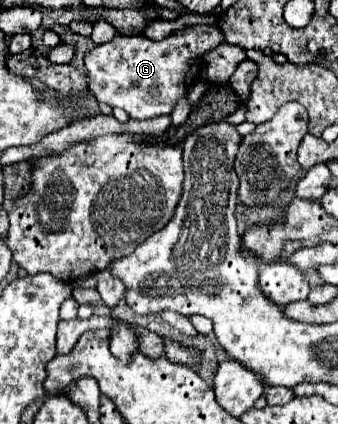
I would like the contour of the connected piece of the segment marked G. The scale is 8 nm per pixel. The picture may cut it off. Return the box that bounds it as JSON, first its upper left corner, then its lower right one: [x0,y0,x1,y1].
[87,26,223,120]

